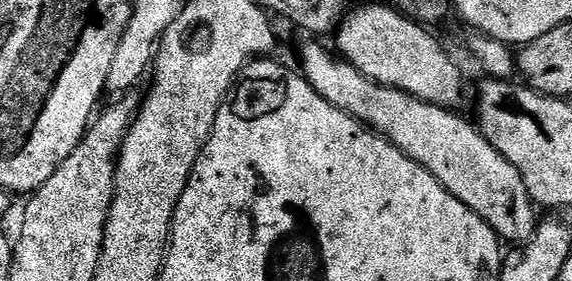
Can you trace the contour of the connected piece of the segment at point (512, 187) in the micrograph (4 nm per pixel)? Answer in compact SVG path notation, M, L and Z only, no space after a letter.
M309 42L313 43L305 43L301 47L299 71L327 102L335 105L341 111L346 111L352 119L357 119L365 124L370 131L377 132L389 143L394 143L402 153L411 157L411 161L415 161L423 169L427 169L427 173L435 176L443 185L443 189L447 189L447 193L451 193L451 197L463 201L463 205L467 205L467 209L474 211L497 234L498 239L509 245L520 245L527 243L530 237L536 233L539 211L533 198L527 193L527 185L523 185L523 177L519 177L519 169L515 169L515 165L511 165L511 161L507 161L507 157L503 157L503 153L499 153L499 149L495 149L495 145L491 145L491 141L487 141L480 126L474 125L472 122L469 124L463 116L457 115L461 113L456 110L440 107L434 103L425 103L411 93L381 85L379 81L373 81L371 77L365 77L363 73L359 73L359 69L352 67L332 50L329 52L327 48L320 47L317 44L320 42Z

